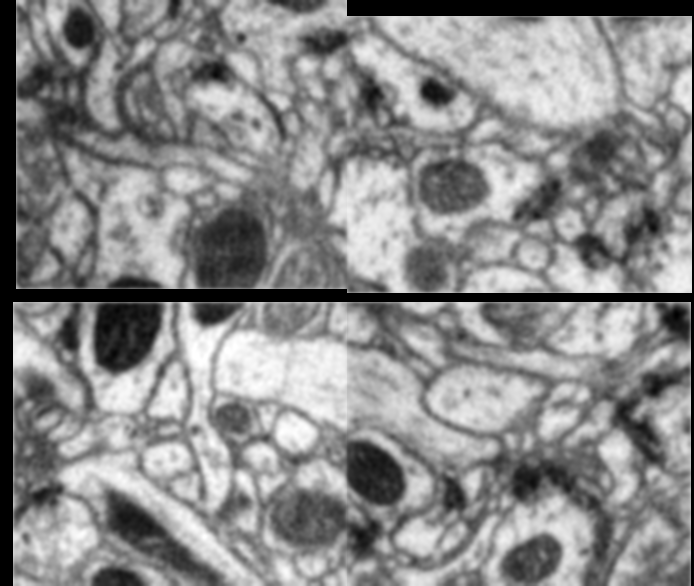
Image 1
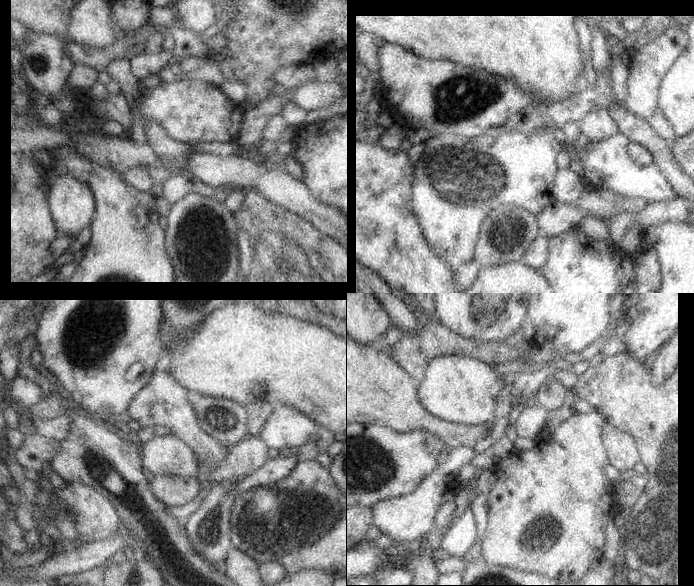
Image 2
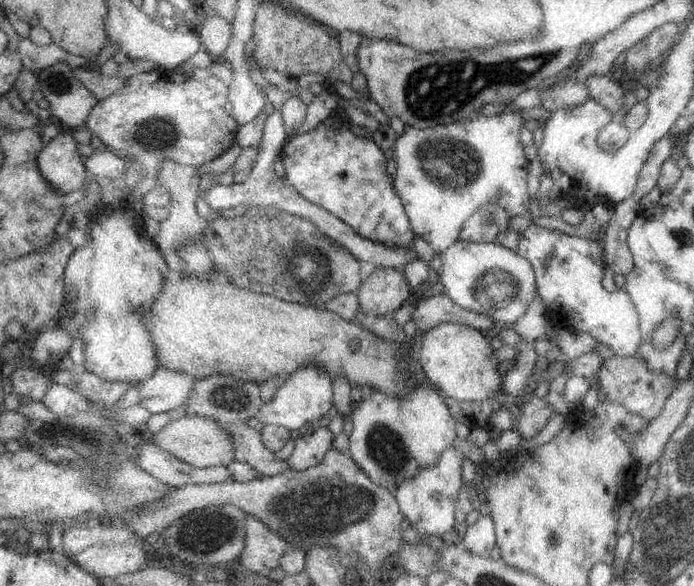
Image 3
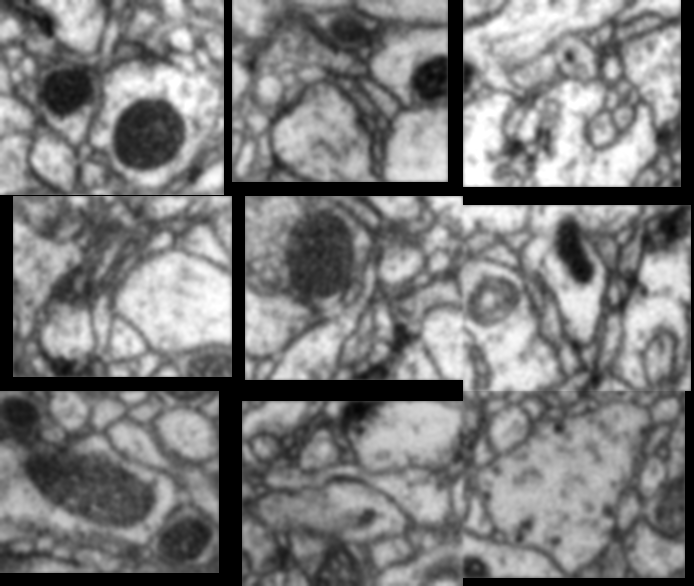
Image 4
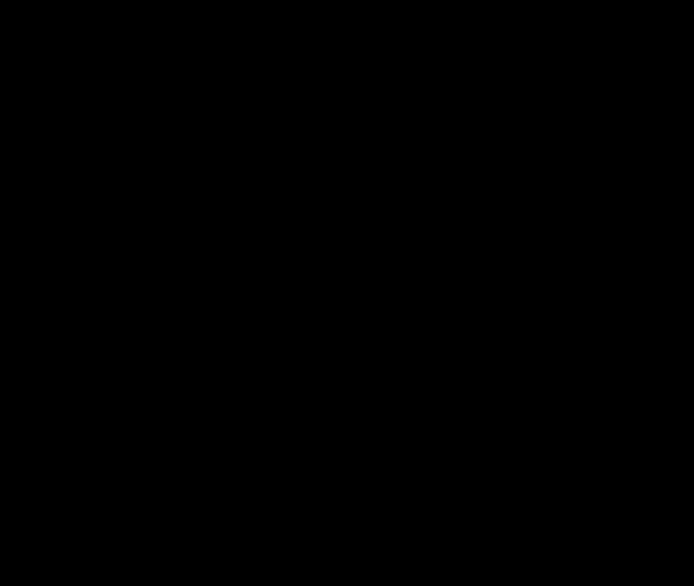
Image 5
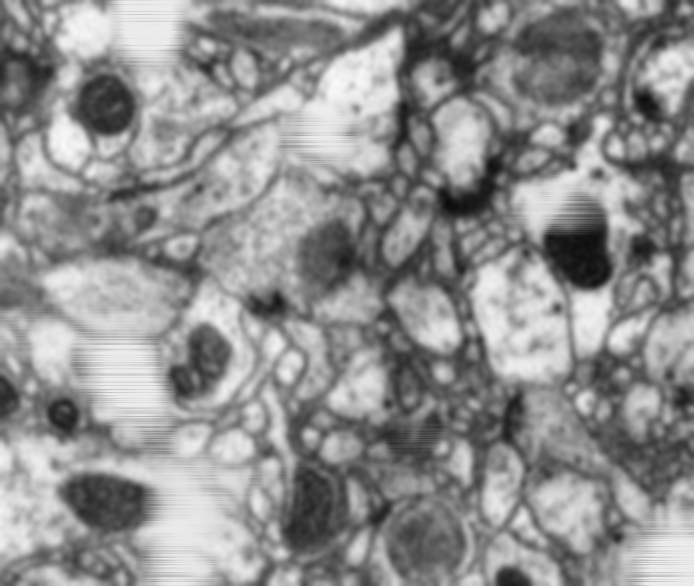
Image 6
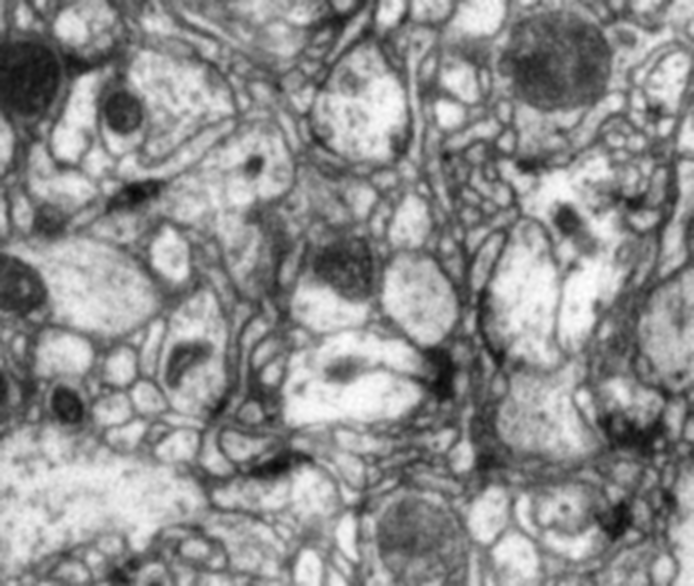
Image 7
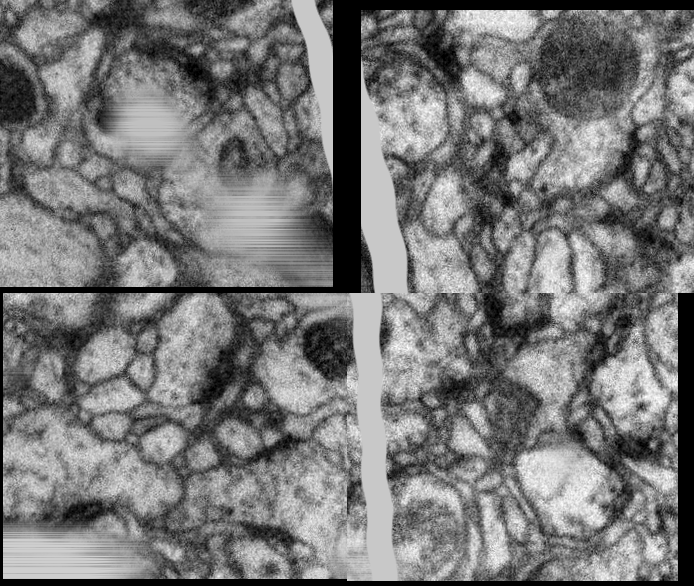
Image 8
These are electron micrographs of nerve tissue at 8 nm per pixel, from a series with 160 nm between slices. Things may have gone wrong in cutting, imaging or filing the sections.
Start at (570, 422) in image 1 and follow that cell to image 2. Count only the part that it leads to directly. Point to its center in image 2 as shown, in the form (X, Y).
(534, 419)

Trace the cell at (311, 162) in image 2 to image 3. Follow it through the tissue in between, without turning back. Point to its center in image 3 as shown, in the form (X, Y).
(347, 176)

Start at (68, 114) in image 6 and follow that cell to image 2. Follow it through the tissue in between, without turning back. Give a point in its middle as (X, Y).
(73, 204)

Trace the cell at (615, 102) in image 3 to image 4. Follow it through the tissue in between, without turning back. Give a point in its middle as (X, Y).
(580, 60)

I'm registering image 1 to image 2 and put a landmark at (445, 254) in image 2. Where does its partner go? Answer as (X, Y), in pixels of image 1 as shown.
(420, 253)

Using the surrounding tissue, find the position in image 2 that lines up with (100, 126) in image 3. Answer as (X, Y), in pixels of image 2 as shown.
(100, 129)

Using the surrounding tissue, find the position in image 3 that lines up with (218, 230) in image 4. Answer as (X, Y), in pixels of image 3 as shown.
(208, 237)

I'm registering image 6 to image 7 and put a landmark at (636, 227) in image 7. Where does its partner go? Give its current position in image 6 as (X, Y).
(639, 262)

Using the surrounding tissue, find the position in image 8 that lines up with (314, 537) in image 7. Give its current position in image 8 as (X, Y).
(304, 547)

